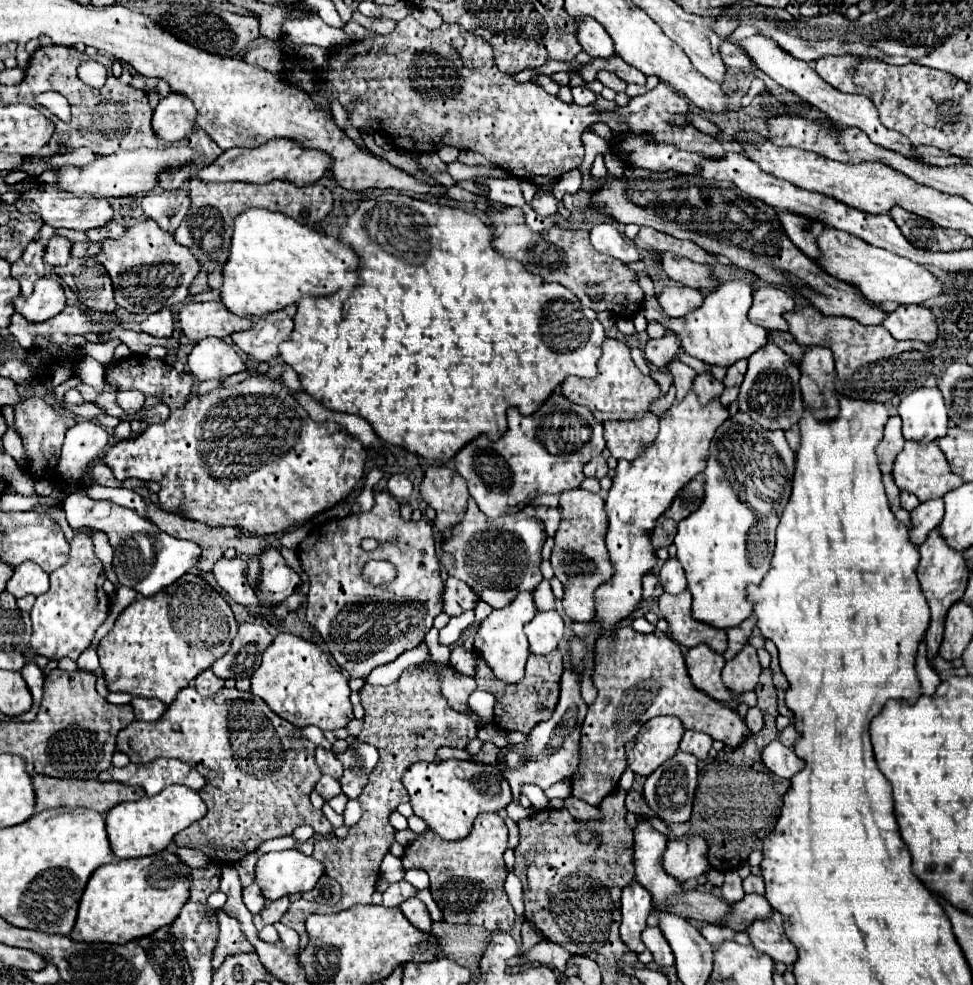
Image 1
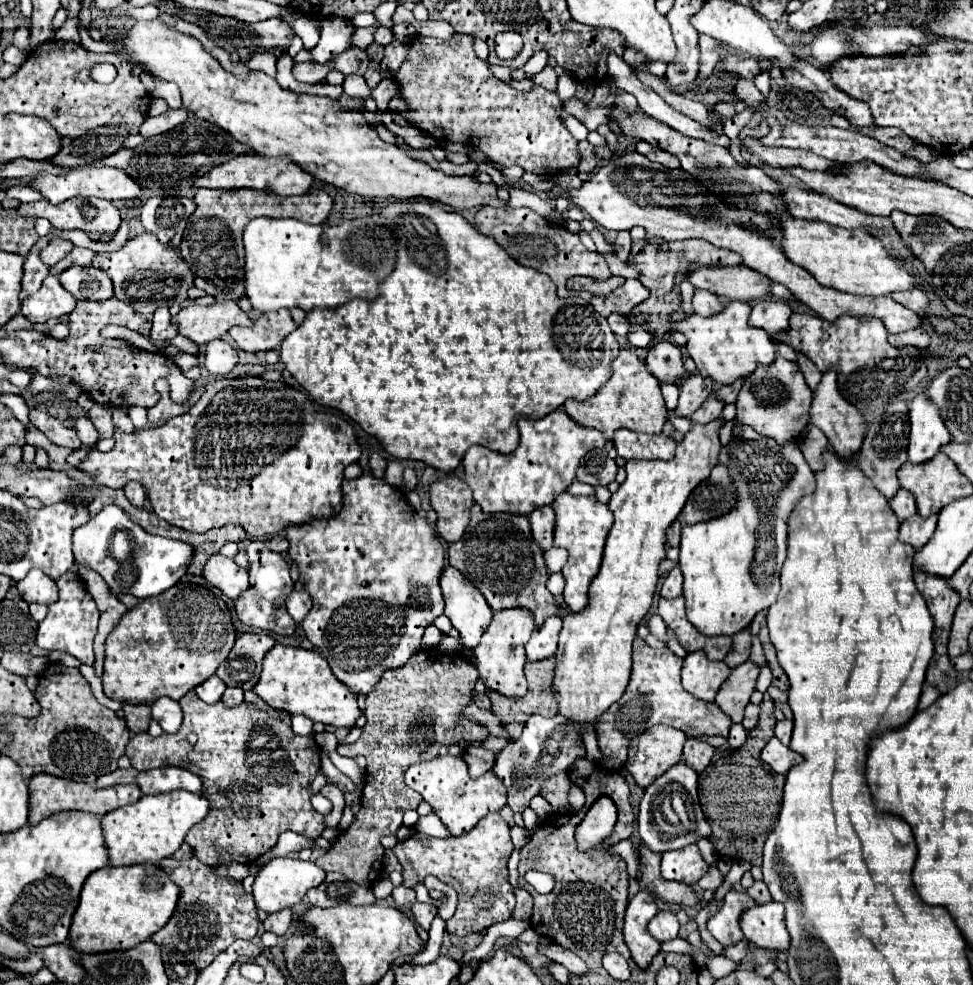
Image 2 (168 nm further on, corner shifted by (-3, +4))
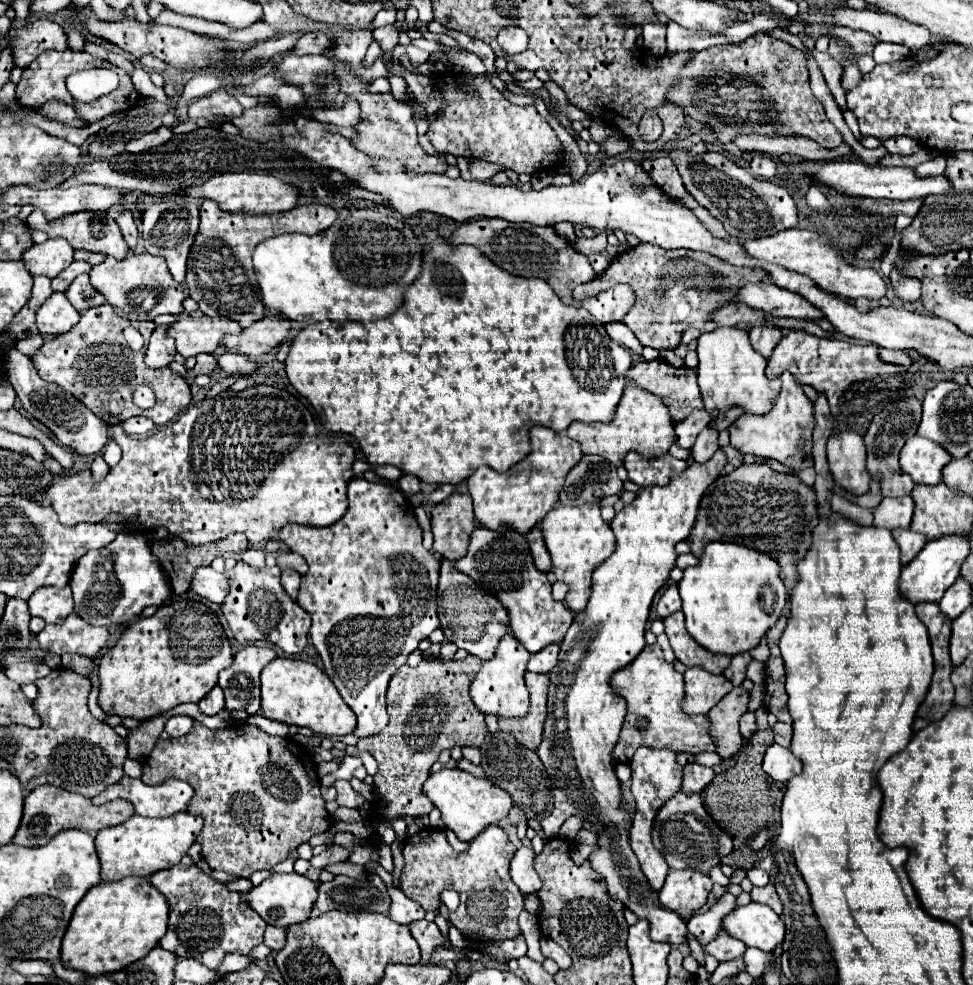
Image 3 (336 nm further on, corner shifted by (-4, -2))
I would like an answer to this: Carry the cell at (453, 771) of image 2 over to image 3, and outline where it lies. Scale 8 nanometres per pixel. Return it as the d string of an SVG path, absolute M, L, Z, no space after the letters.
M442 768L432 772L424 782L422 792L440 810L446 828L450 828L464 842L470 842L488 824L500 822L512 808L512 796L508 792L492 784L488 778L476 778L460 768Z

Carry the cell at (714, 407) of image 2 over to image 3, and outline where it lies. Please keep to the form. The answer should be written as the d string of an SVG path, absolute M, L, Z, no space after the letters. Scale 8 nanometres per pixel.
M706 426L706 428L698 434L698 438L696 438L694 446L692 446L694 460L696 460L696 462L706 462L706 460L710 460L710 456L712 456L716 450L718 450L718 432L716 432L712 426Z

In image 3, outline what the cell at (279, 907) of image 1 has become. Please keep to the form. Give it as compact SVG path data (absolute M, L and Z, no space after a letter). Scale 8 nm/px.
M268 926L264 932L264 944L270 946L272 950L282 950L286 944L286 928L280 926Z

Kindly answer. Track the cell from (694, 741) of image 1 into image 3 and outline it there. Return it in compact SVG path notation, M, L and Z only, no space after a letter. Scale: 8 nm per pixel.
M690 762L684 766L684 780L682 780L682 790L684 792L702 792L714 778L712 768L702 766L698 762Z

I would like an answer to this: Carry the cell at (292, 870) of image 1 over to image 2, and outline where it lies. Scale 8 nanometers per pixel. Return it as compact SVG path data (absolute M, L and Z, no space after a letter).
M275 858L269 864L265 864L259 874L255 876L253 884L253 896L255 904L259 910L273 914L283 908L291 908L303 900L309 888L317 888L325 878L325 872L313 864L313 862L303 862L303 860L291 860L291 858Z

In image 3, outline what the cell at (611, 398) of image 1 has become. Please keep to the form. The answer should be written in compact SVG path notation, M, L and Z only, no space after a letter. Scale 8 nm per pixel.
M626 380L624 394L622 394L622 398L614 410L614 418L610 422L606 422L606 424L572 422L566 430L566 434L582 444L584 454L598 454L616 466L620 466L624 462L624 456L630 450L636 450L642 456L660 456L660 454L666 454L670 444L676 440L674 424L672 424L668 408L662 404L662 400L658 400L658 396L640 388L632 380Z

